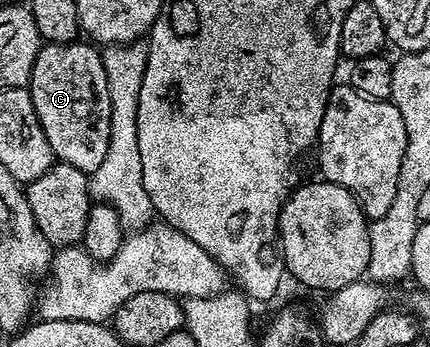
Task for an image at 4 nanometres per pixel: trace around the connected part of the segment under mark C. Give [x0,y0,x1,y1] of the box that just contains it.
[27,44,111,174]

